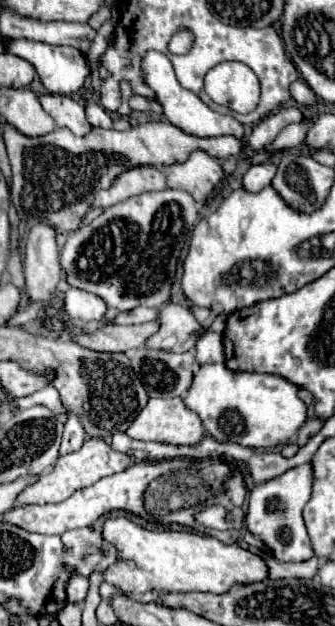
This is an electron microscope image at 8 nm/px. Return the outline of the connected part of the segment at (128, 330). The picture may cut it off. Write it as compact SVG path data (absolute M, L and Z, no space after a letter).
M157 322L137 324L137 326L119 326L107 324L97 328L91 336L73 336L73 340L95 352L127 352L133 348L145 346L145 340L157 332Z

